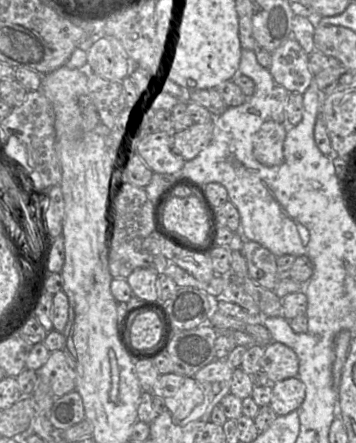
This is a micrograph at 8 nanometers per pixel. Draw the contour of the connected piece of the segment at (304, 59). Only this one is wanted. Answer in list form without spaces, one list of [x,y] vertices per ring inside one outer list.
[[[288,38],[271,53],[269,72],[275,83],[290,93],[304,94],[314,78],[309,70],[309,54],[295,38]]]

